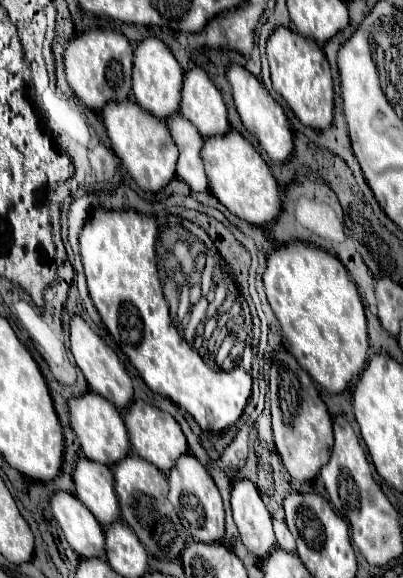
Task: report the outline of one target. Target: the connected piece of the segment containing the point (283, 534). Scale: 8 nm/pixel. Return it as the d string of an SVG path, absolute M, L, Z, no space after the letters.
M274 520L274 534L276 534L276 542L278 542L280 548L284 548L284 550L294 550L294 538L292 538L286 522Z

